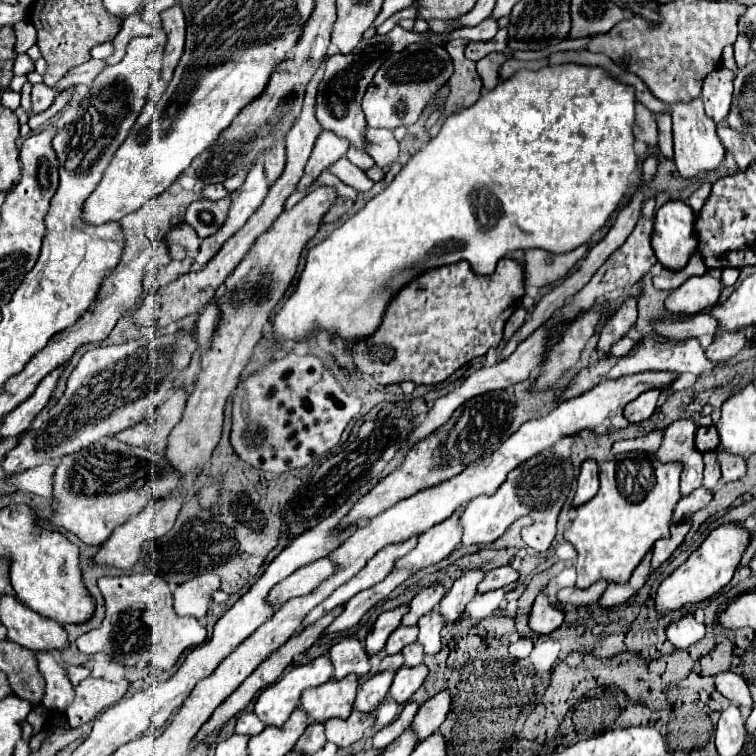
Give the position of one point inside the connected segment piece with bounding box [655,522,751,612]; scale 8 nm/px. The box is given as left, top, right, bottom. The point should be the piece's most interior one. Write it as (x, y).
(711, 566)

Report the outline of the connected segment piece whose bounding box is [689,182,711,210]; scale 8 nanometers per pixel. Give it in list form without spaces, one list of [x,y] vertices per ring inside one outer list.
[[[703,182],[703,184],[689,196],[689,206],[691,206],[693,210],[699,210],[699,208],[703,206],[703,202],[707,200],[709,190],[711,190],[711,184],[709,184],[709,182]]]

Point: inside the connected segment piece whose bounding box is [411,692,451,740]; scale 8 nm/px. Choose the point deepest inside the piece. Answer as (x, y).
(432, 714)

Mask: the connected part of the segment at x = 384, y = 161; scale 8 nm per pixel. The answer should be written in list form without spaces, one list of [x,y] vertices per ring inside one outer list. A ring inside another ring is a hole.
[[[371,130],[365,132],[365,150],[375,160],[377,166],[389,168],[399,154],[399,142],[391,130]]]

